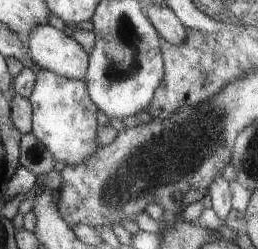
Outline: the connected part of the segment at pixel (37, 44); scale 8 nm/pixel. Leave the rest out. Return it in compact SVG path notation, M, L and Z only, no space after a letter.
M49 24L35 26L29 32L28 47L33 62L41 69L65 78L84 80L90 55L64 31Z

